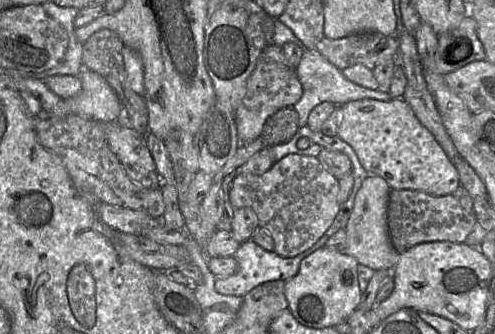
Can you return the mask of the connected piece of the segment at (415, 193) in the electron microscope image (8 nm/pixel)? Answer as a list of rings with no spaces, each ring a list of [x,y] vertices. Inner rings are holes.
[[[460,185],[453,193],[443,196],[435,196],[418,190],[391,189],[387,222],[391,243],[396,251],[401,254],[424,242],[464,243],[477,223],[477,219],[473,200],[467,190]]]

